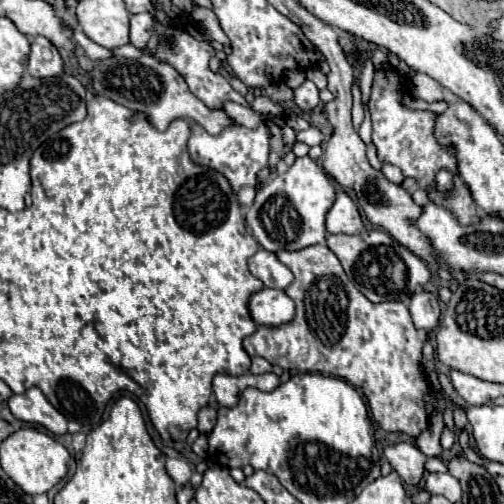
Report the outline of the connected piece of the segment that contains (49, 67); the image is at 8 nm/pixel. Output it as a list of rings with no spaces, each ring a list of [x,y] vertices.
[[[36,35],[30,39],[32,51],[28,59],[28,73],[32,77],[60,77],[64,73],[64,61],[58,49],[44,35]]]

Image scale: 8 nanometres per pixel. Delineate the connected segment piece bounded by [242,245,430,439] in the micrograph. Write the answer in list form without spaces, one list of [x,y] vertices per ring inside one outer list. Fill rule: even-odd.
[[[326,245],[302,251],[280,250],[277,257],[294,269],[296,279],[286,287],[286,295],[296,303],[296,317],[282,327],[258,327],[242,343],[246,353],[264,357],[286,371],[326,373],[346,379],[362,389],[374,421],[384,431],[400,431],[416,439],[428,427],[422,395],[430,389],[430,383],[418,365],[426,333],[414,329],[406,305],[400,301],[368,301],[350,285],[338,257]],[[314,249],[320,249],[320,263],[316,263]]]

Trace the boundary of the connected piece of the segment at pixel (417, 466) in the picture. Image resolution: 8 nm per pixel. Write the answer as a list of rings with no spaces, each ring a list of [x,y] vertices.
[[[394,443],[384,447],[384,457],[408,485],[418,485],[424,475],[426,455],[414,443]]]

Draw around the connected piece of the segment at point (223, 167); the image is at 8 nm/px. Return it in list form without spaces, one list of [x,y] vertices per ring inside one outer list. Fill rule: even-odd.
[[[192,123],[192,137],[188,141],[188,151],[196,165],[204,165],[222,173],[228,179],[234,193],[238,193],[246,185],[260,189],[262,183],[258,181],[258,173],[268,165],[270,129],[266,123],[260,123],[256,129],[246,129],[242,125],[228,125],[218,135],[210,135],[198,123]]]

